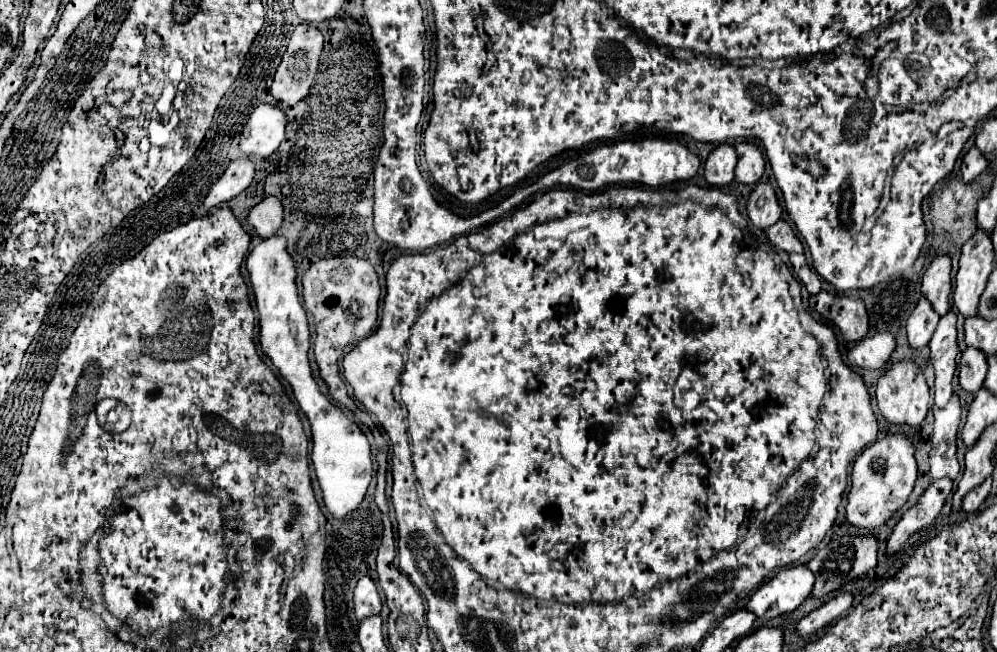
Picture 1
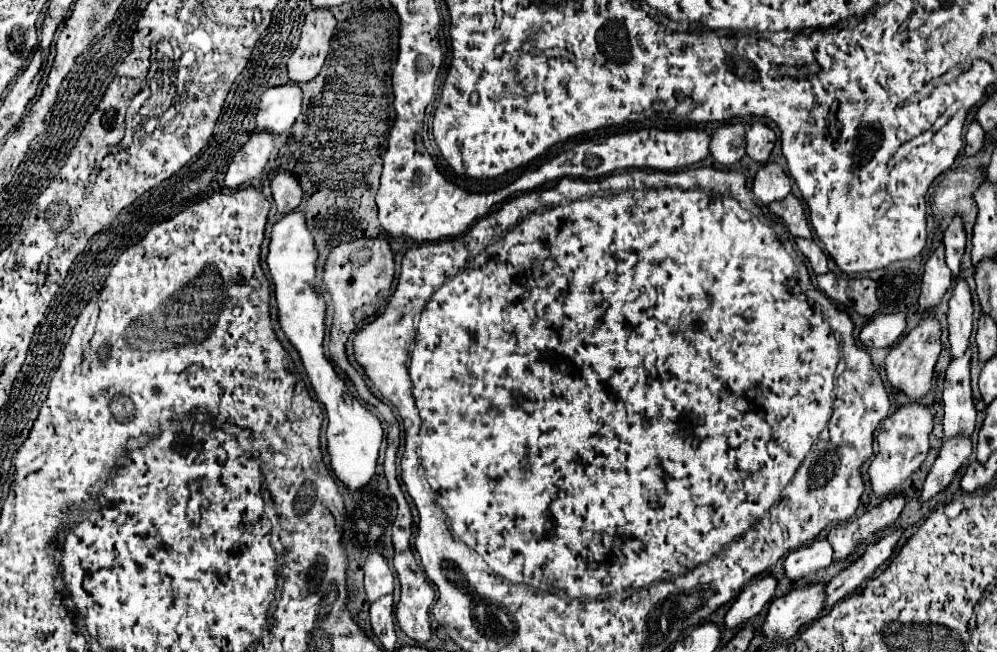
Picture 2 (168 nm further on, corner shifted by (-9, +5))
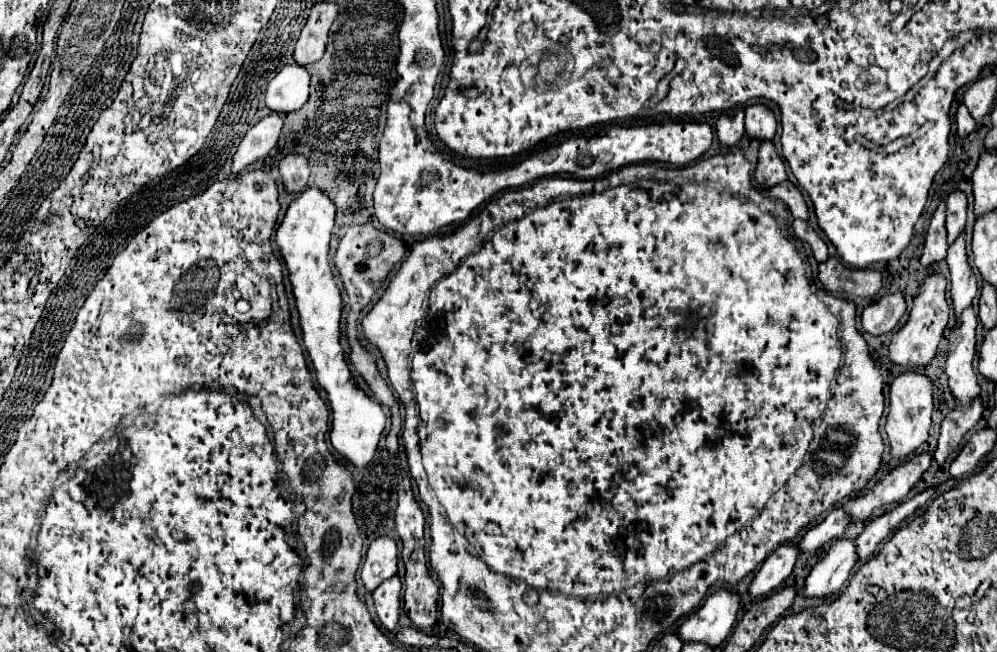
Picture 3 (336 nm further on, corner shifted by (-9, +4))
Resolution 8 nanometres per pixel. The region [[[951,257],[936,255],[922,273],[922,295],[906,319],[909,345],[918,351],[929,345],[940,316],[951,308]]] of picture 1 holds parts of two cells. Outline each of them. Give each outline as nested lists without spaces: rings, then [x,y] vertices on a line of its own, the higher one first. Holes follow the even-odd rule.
[[[946,255],[933,256],[922,273],[922,293],[934,306],[939,317],[944,316],[951,308],[949,303],[949,294],[952,292],[951,260],[951,257]]]
[[[920,295],[914,310],[906,319],[906,332],[909,345],[918,351],[929,345],[940,317],[926,295]]]

